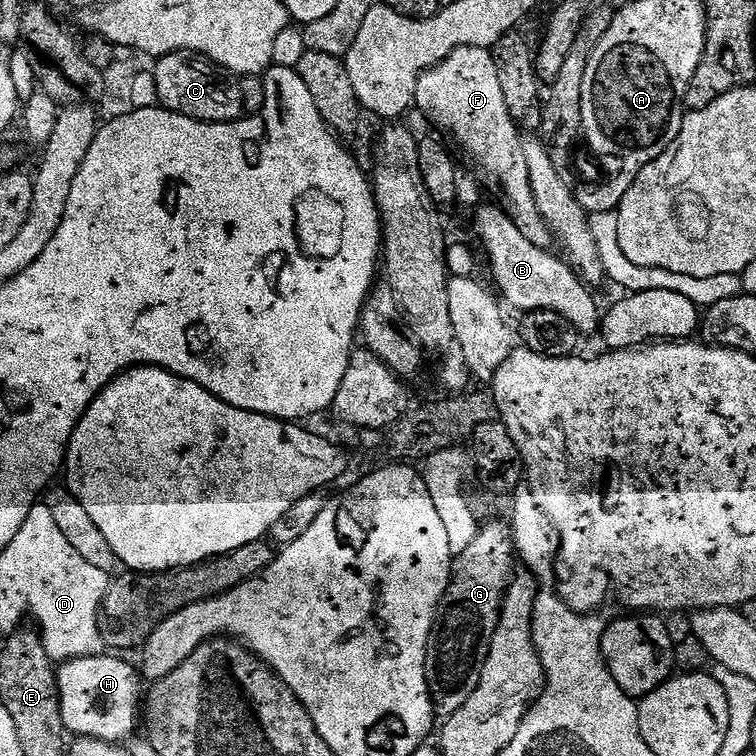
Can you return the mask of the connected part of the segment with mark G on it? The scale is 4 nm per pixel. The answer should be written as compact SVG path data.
M507 519L492 520L489 524L480 524L474 542L470 542L470 547L462 550L462 554L455 556L452 561L452 576L448 579L448 589L436 611L436 623L430 630L426 650L426 682L432 695L432 703L441 717L447 718L462 710L462 706L466 706L466 698L474 694L478 678L482 678L482 666L490 654L490 642L494 642L494 630L498 630L504 595L514 575L512 556L514 560L516 555L511 523Z

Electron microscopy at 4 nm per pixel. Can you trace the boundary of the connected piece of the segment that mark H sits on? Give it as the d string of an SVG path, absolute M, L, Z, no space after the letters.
M116 654L83 656L77 660L65 660L59 665L56 674L56 691L60 698L60 713L65 729L73 732L73 737L89 736L95 740L105 740L111 744L124 742L124 739L136 728L136 716L142 712L142 676L132 664L119 660Z

